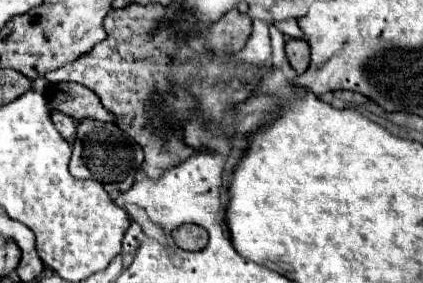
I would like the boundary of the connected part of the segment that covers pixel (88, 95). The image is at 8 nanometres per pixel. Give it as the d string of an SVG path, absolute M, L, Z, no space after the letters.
M79 83L47 85L45 99L49 111L57 109L75 121L97 119L115 123L115 115L111 115L111 111L101 105L101 99L89 87L83 87Z

